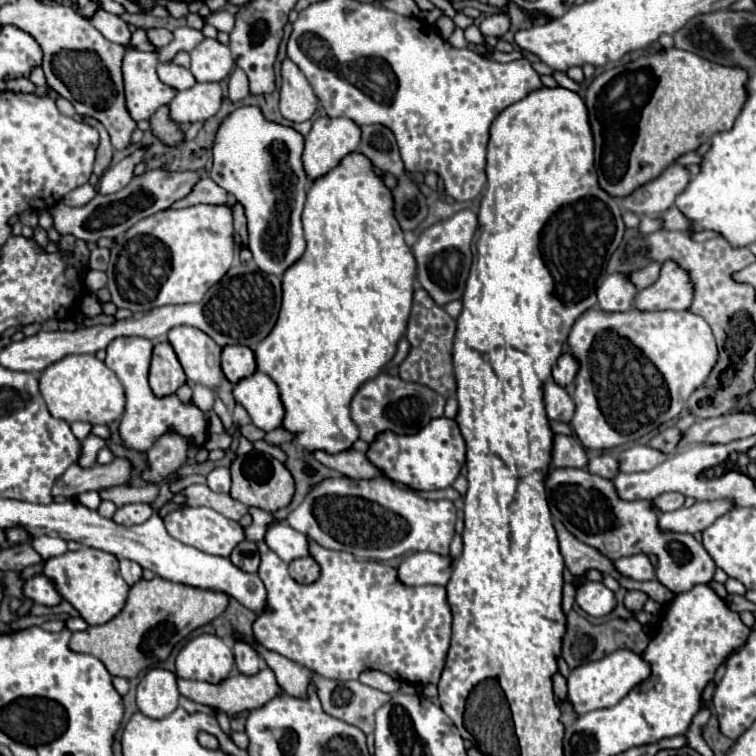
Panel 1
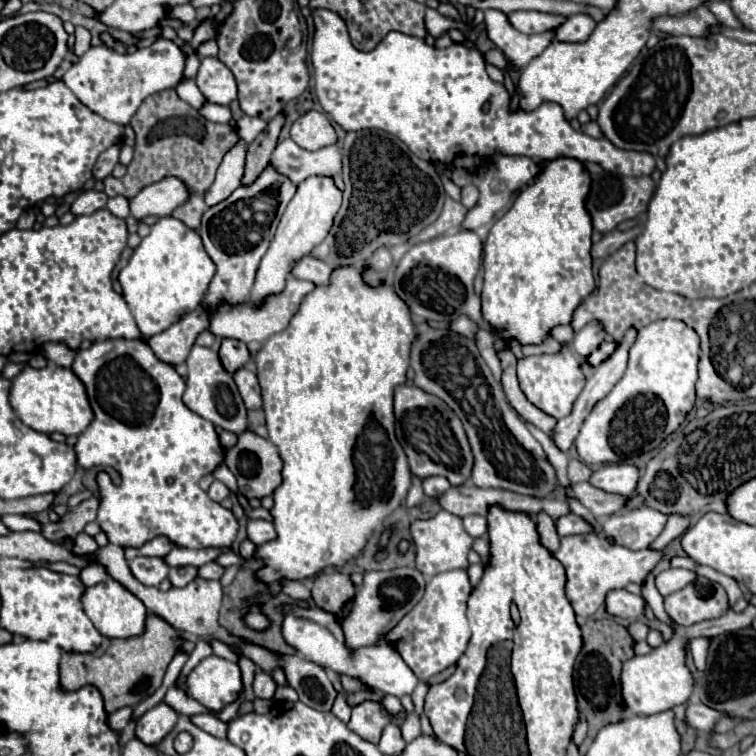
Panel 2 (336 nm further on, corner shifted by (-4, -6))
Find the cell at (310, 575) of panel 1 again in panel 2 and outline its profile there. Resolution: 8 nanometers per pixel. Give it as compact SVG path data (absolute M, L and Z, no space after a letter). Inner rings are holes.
M326 572L314 578L312 582L312 598L318 608L334 614L336 618L342 616L342 608L350 602L356 594L356 586L350 582L346 574L340 572Z

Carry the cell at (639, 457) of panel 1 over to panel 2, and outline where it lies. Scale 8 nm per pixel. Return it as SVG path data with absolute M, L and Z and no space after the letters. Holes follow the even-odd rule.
M628 462L606 464L592 472L592 478L588 480L592 486L618 496L630 496L636 488L636 482L640 478L640 470Z

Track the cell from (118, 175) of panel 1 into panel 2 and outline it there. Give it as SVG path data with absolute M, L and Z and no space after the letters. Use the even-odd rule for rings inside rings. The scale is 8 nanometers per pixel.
M86 190L82 192L70 206L70 212L74 216L82 216L82 214L92 214L100 208L104 208L108 202L108 196L104 192L98 192L98 190Z

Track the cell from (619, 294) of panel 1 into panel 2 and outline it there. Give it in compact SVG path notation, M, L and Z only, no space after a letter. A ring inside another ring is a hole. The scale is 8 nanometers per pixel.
M590 322L588 326L584 326L584 330L580 330L574 340L572 340L572 346L574 350L580 354L580 364L586 364L588 360L588 354L592 354L592 350L596 346L600 346L602 342L606 340L606 332L604 328L598 324L598 322Z

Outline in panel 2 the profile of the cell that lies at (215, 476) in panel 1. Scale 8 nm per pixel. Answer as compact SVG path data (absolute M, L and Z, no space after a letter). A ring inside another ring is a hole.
M214 480L212 486L208 488L208 496L214 500L214 502L222 502L224 498L228 498L230 490L220 482L220 480Z

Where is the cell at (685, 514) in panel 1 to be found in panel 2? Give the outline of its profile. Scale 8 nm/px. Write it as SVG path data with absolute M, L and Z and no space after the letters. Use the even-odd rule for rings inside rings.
M594 532L588 534L574 534L560 540L560 548L552 552L556 560L562 562L566 570L566 598L572 604L578 616L592 616L602 604L608 590L626 588L626 584L642 584L644 578L654 570L660 562L660 552L652 550L638 550L632 552L624 546L616 546L608 542L606 536L598 536Z

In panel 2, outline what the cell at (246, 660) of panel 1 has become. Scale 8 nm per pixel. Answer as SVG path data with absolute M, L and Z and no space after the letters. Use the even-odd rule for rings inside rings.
M258 672L256 676L254 676L254 696L256 698L264 698L264 700L268 700L268 698L272 698L274 696L274 690L276 690L276 682L272 680L272 676L270 674L266 674L266 672Z

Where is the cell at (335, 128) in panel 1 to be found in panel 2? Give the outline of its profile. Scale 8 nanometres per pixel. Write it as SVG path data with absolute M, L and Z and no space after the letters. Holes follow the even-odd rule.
M312 176L298 184L298 192L290 200L290 204L276 228L276 236L272 238L270 248L264 254L264 258L256 270L256 280L254 280L248 304L262 306L266 296L280 294L284 290L286 280L292 272L292 266L296 266L296 262L300 262L300 258L308 256L310 250L326 238L340 204L342 204L342 192L334 186L332 178Z

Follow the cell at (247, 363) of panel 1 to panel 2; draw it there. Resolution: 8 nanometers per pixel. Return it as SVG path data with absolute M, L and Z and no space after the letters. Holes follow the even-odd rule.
M224 338L222 344L220 344L220 362L222 366L232 374L236 372L238 368L242 368L248 360L250 360L250 352L246 348L244 342L240 340L232 340L232 338Z

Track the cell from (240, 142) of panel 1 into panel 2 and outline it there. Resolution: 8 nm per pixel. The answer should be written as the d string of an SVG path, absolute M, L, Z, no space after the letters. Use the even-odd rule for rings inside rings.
M304 256L292 270L292 274L296 278L302 278L302 280L310 280L314 282L316 286L326 286L330 282L330 274L332 274L332 268L322 262L322 260L316 260L312 256Z

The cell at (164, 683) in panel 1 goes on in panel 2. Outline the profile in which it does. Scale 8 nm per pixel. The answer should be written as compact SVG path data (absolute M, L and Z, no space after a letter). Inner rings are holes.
M162 702L136 722L136 738L146 746L156 746L176 726L176 720L178 714Z

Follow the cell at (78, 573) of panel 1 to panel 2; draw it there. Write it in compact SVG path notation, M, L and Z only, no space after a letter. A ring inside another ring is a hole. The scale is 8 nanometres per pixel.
M108 578L108 582L96 584L92 588L86 588L82 596L84 612L96 626L96 630L106 638L132 638L140 636L146 626L146 606L142 600L138 600L132 592L128 592L120 582Z

